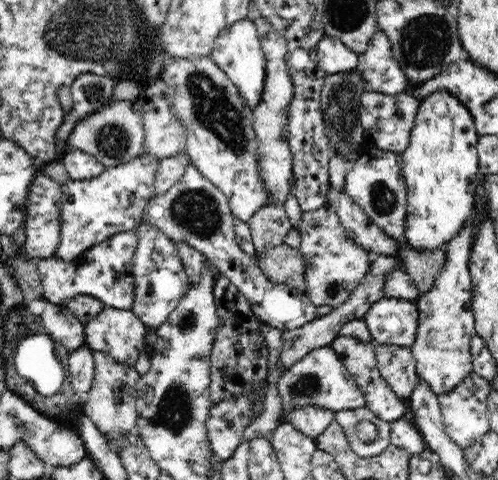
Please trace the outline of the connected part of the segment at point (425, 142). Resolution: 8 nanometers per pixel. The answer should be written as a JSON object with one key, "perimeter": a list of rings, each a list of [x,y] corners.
{"perimeter":[[[448,89],[425,96],[418,107],[407,149],[401,153],[408,189],[407,228],[402,242],[419,252],[445,248],[464,230],[478,186],[478,131],[472,113]]]}

